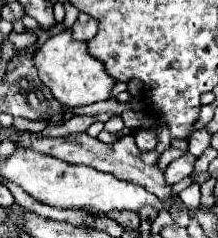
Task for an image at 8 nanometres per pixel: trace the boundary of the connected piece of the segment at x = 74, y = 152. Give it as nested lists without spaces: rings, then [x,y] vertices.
[[[162,127],[162,135],[158,135],[158,145],[154,151],[140,151],[134,143],[134,137],[132,135],[126,135],[114,143],[102,143],[86,133],[76,133],[72,137],[66,137],[66,139],[44,139],[44,137],[38,137],[38,135],[30,135],[30,133],[22,133],[18,137],[18,143],[16,145],[24,145],[24,147],[34,147],[36,151],[42,151],[46,155],[54,155],[58,159],[64,159],[68,163],[76,163],[76,165],[86,165],[86,167],[92,167],[92,169],[98,169],[98,171],[104,171],[104,173],[112,173],[114,177],[118,179],[124,179],[124,181],[130,181],[130,183],[138,183],[142,187],[146,187],[146,191],[158,195],[162,201],[166,201],[168,205],[172,207],[178,207],[182,205],[182,199],[178,195],[172,195],[172,185],[166,183],[166,177],[164,177],[164,171],[158,167],[158,159],[160,155],[170,147],[170,133],[166,131],[166,127]]]

